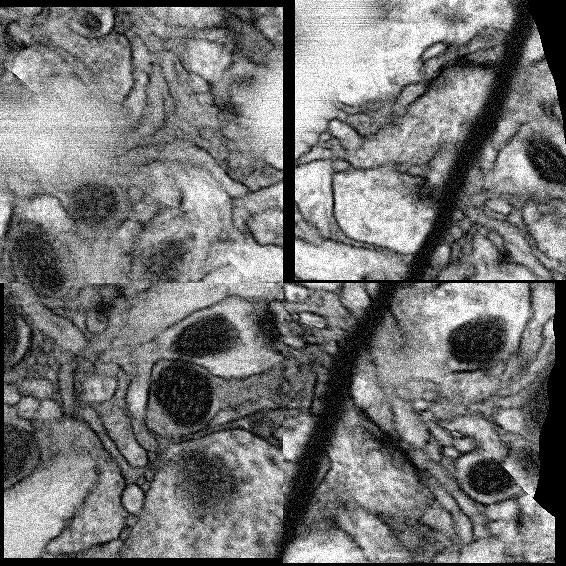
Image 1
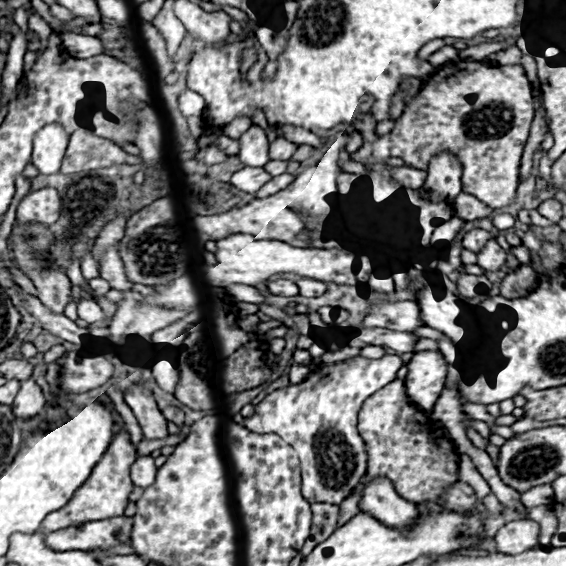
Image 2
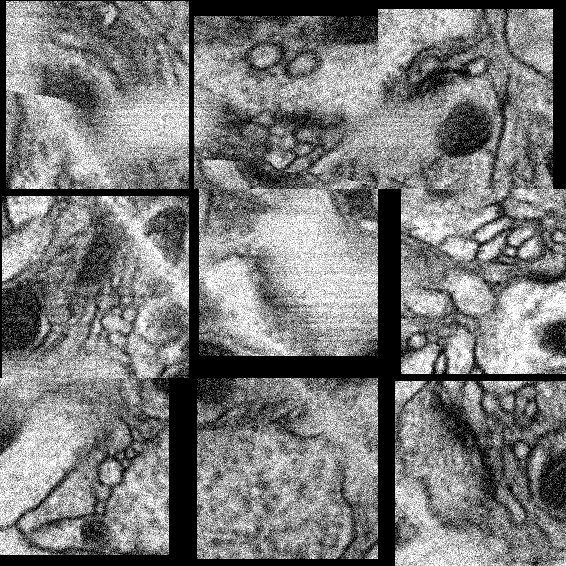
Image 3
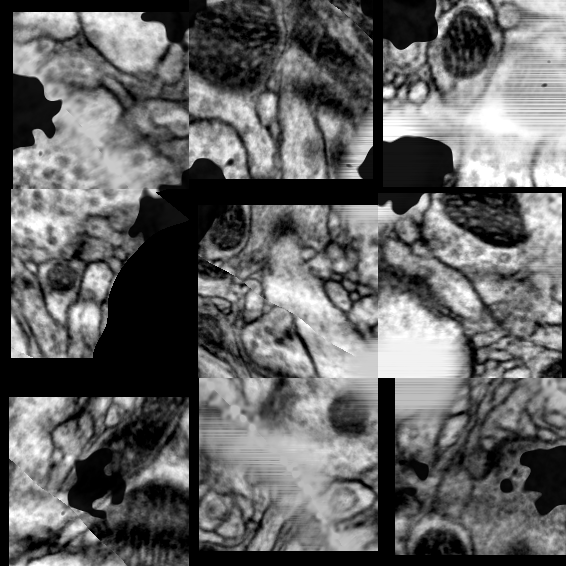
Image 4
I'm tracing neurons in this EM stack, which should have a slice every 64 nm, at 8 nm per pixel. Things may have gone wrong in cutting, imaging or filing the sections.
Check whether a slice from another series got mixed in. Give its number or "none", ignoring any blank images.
none

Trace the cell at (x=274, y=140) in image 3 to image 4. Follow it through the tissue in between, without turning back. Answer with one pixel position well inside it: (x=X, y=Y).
(x=103, y=401)

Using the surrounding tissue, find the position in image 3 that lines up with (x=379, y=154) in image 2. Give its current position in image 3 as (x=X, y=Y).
(x=371, y=170)

